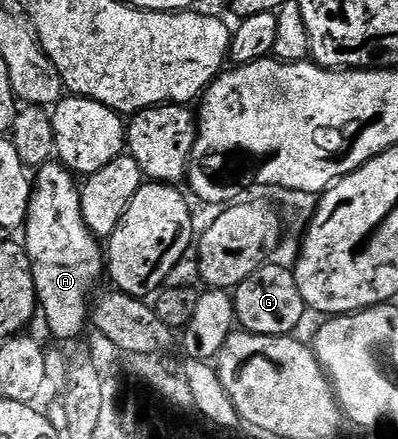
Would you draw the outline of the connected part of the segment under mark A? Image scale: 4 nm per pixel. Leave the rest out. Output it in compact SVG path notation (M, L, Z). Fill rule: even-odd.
M49 161L37 168L23 235L22 243L30 259L41 316L46 316L52 336L73 342L78 339L73 337L85 331L86 323L88 327L90 292L104 277L104 251L101 242L84 223L81 188L73 173L61 162Z

